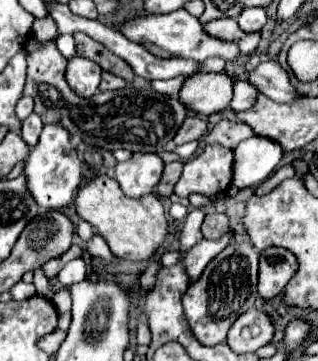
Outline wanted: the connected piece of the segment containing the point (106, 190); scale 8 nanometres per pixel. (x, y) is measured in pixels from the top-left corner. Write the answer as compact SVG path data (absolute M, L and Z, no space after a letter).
M100 174L78 188L74 198L76 212L82 220L90 222L96 232L106 240L112 254L124 260L146 260L150 258L162 244L166 236L166 214L156 194L146 194L142 198L126 198L122 194L118 182L106 174Z

